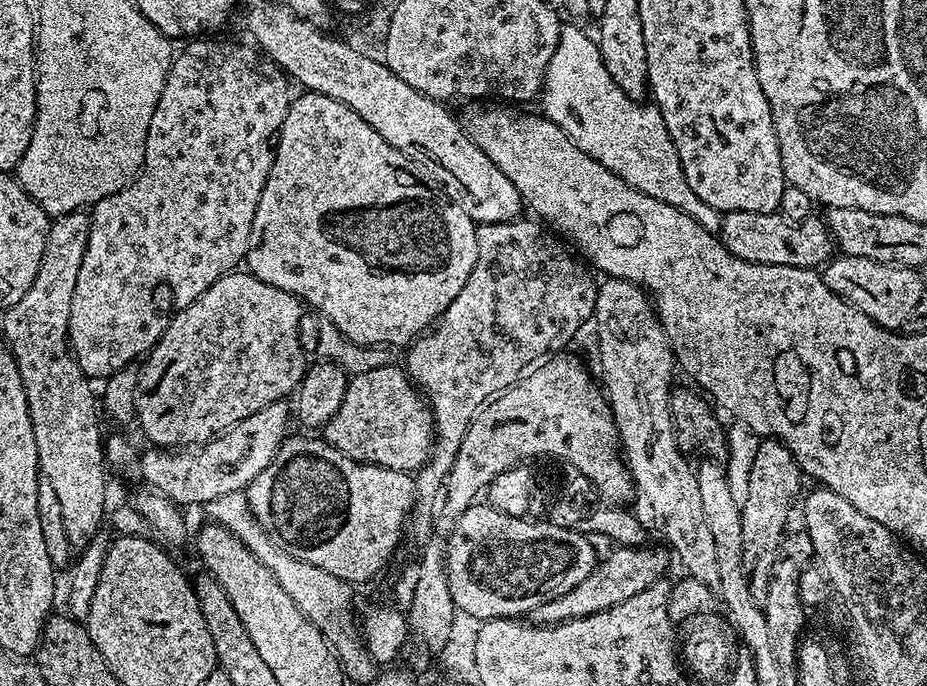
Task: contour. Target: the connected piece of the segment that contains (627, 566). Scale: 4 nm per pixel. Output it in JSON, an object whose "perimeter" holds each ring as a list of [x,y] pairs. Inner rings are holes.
{"perimeter":[[[616,546],[611,550],[612,553],[608,557],[601,559],[596,565],[596,569],[590,574],[586,574],[586,578],[582,578],[582,582],[578,582],[578,586],[574,586],[574,590],[566,590],[566,594],[562,594],[558,598],[550,598],[550,602],[542,602],[542,606],[534,606],[530,613],[531,623],[541,626],[549,624],[565,624],[567,620],[577,620],[578,618],[586,618],[590,614],[598,614],[602,610],[606,610],[610,606],[618,606],[618,602],[626,602],[626,598],[634,598],[634,594],[638,594],[642,590],[649,588],[651,584],[655,584],[657,580],[665,575],[664,571],[668,568],[668,556],[670,560],[670,552],[667,547],[648,548],[649,546]]]}

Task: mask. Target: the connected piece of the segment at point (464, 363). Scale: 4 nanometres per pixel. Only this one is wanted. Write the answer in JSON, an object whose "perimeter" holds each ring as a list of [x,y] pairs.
{"perimeter":[[[524,219],[477,227],[478,258],[466,286],[458,290],[458,298],[450,302],[434,327],[407,345],[406,371],[428,401],[434,429],[432,452],[414,476],[416,498],[410,513],[410,532],[416,536],[428,536],[432,532],[432,503],[435,502],[436,495],[437,500],[441,495],[442,485],[454,466],[455,455],[462,445],[463,435],[481,405],[511,388],[520,380],[525,369],[535,365],[545,354],[563,349],[563,344],[570,343],[575,338],[576,331],[583,326],[584,320],[591,321],[596,311],[598,284],[595,279],[592,281],[593,273],[575,255],[572,257],[564,249],[565,241],[559,235],[553,234],[535,219]]]}

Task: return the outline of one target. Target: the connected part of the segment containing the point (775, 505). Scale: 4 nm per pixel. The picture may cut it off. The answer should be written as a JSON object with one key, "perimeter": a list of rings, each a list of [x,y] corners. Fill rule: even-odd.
{"perimeter":[[[775,438],[761,439],[754,467],[750,469],[750,487],[746,494],[746,506],[740,508],[742,518],[742,566],[748,571],[750,594],[757,602],[766,598],[768,583],[778,558],[780,544],[784,541],[788,524],[788,511],[801,495],[802,473],[798,462],[784,445]]]}

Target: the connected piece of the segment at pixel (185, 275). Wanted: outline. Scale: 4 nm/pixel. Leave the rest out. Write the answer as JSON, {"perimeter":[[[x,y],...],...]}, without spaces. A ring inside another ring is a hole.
{"perimeter":[[[196,38],[184,49],[175,53],[172,64],[168,68],[168,77],[164,89],[158,98],[158,106],[154,106],[153,117],[150,118],[149,132],[146,134],[145,158],[143,168],[125,188],[117,193],[102,198],[91,205],[90,230],[86,242],[86,254],[82,254],[82,270],[78,270],[78,286],[74,286],[74,294],[70,302],[70,318],[68,319],[68,342],[78,366],[84,375],[110,377],[122,368],[129,367],[135,356],[143,357],[152,351],[166,326],[172,321],[174,313],[195,302],[214,282],[228,275],[237,267],[236,264],[248,255],[248,239],[254,222],[254,214],[258,210],[258,198],[266,186],[266,178],[272,169],[274,155],[274,137],[279,133],[282,122],[288,113],[290,95],[288,96],[289,77],[275,62],[269,60],[263,52],[255,47],[247,48],[244,44],[231,44],[228,40],[204,40]]]}

